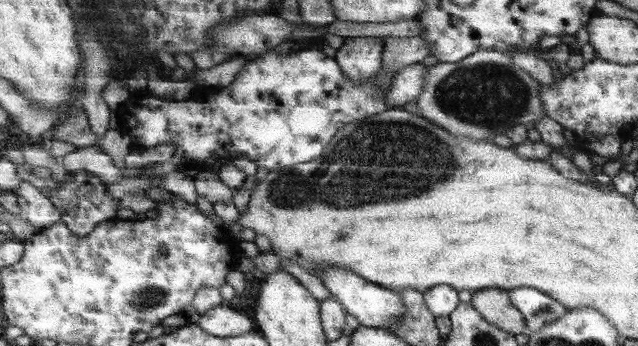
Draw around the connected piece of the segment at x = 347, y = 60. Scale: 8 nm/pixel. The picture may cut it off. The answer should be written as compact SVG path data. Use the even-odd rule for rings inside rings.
M346 38L346 43L337 51L336 58L347 79L352 83L364 83L382 73L383 52L383 38Z

